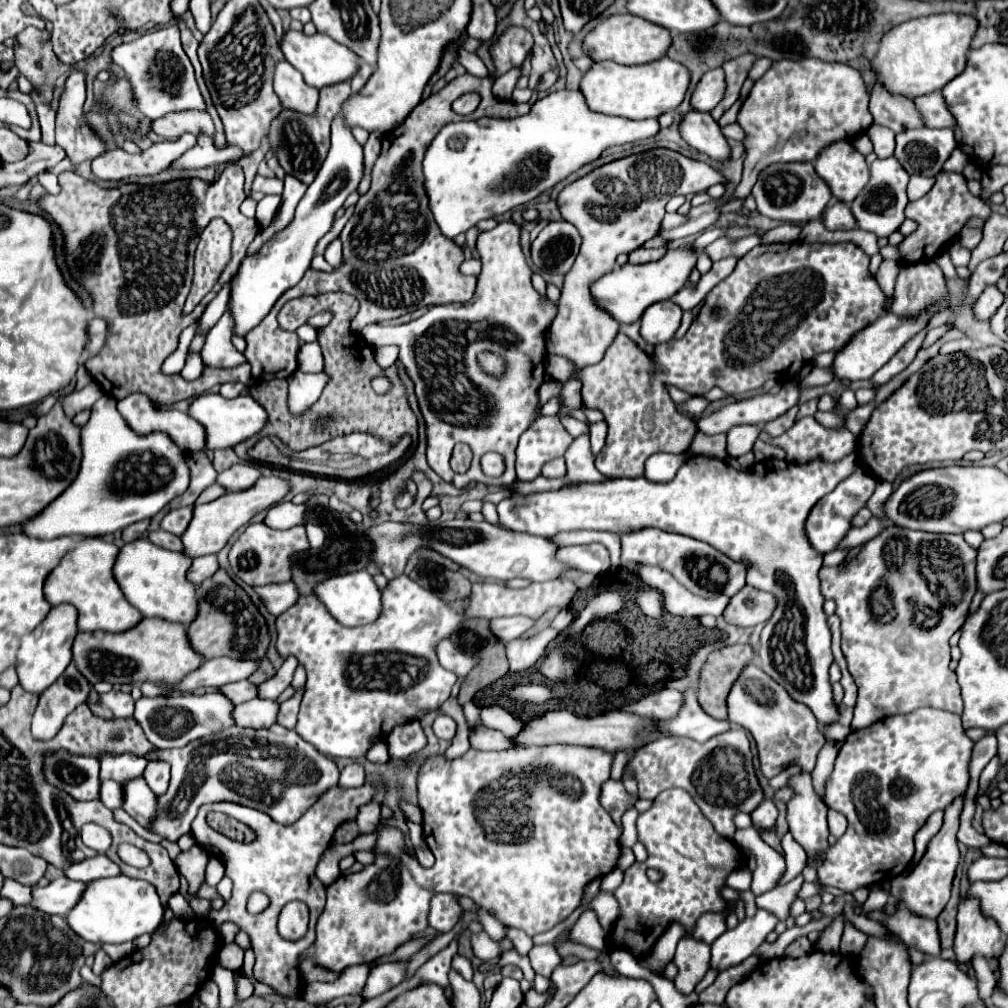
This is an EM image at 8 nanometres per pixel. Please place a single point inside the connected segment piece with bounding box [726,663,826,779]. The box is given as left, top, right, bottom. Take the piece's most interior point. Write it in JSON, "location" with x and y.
{"location":[786,733]}

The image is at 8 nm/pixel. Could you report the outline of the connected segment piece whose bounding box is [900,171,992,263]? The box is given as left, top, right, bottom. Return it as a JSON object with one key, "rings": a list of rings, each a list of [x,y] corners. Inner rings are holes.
{"rings":[[[942,171],[940,175],[936,175],[934,187],[924,197],[910,201],[906,207],[906,217],[918,221],[918,229],[900,243],[902,259],[908,263],[916,263],[916,261],[936,257],[936,253],[960,233],[960,229],[966,225],[966,221],[972,217],[981,217],[985,220],[990,217],[990,213],[992,211],[990,211],[988,203],[980,197],[974,197],[968,191],[966,179],[962,173]]]}

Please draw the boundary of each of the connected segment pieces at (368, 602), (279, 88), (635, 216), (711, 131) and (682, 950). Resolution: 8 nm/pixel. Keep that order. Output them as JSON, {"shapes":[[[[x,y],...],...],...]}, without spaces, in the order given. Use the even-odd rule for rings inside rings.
{"shapes":[[[[368,571],[336,575],[336,577],[328,579],[328,581],[324,579],[324,581],[316,583],[314,595],[320,599],[320,603],[324,603],[326,611],[338,623],[342,623],[346,627],[358,627],[358,625],[372,623],[380,615],[380,611],[382,611],[382,607],[380,607],[380,589],[372,581],[372,575]]],[[[280,61],[274,67],[274,91],[286,109],[308,115],[316,111],[318,89],[306,85],[302,75],[288,61]]],[[[652,149],[602,165],[562,189],[558,197],[558,209],[564,219],[580,231],[584,241],[576,263],[564,277],[558,313],[546,333],[548,353],[568,357],[568,361],[574,365],[572,377],[562,381],[562,403],[558,417],[568,417],[570,411],[580,409],[582,399],[578,371],[598,363],[618,333],[616,319],[612,319],[608,311],[596,305],[590,293],[590,285],[614,269],[618,255],[630,255],[648,239],[658,235],[660,223],[664,219],[664,207],[674,195],[696,195],[716,183],[726,185],[726,179],[708,163],[688,159],[670,149]]],[[[688,111],[680,125],[678,125],[680,137],[700,153],[710,155],[712,159],[728,159],[730,157],[730,147],[720,131],[720,125],[712,119],[710,113],[702,111]]],[[[684,935],[674,953],[674,965],[678,967],[678,975],[674,977],[674,985],[680,993],[690,995],[698,981],[704,977],[708,967],[708,951],[710,945],[698,941],[690,935]]]]}

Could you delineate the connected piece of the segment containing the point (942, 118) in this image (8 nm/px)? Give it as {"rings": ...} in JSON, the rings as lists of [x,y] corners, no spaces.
{"rings":[[[938,91],[928,93],[928,95],[920,95],[914,99],[916,109],[920,111],[920,117],[924,119],[924,127],[954,127],[954,117],[950,115],[950,111],[946,109],[944,99],[940,97]]]}

